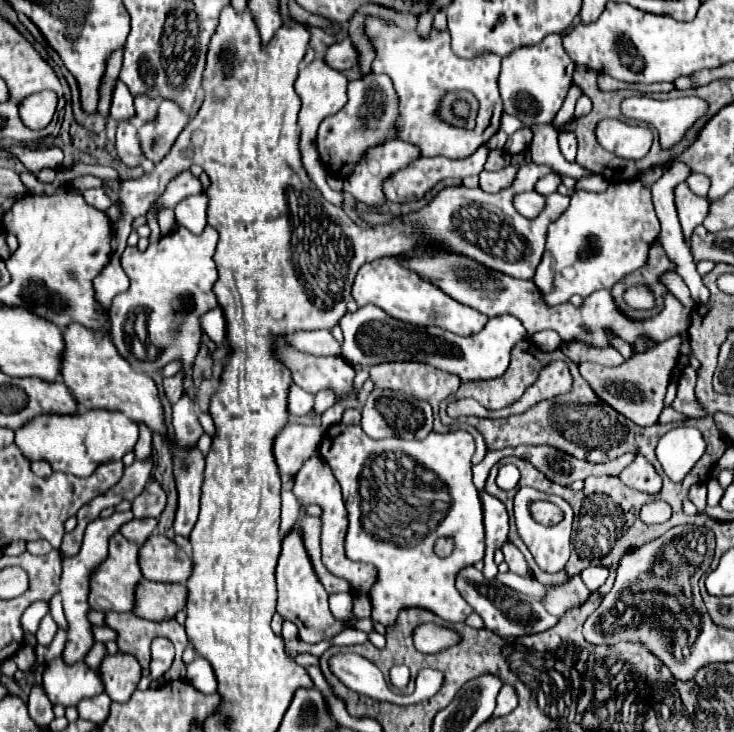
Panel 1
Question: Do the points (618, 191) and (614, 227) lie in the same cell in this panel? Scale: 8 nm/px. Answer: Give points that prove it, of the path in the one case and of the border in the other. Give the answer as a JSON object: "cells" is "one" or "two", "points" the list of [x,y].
{"cells":"one","points":[[616,209]]}

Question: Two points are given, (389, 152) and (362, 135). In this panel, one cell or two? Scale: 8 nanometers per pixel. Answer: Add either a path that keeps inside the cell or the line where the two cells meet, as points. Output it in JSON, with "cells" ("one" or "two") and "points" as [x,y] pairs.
{"cells":"two","points":[[344,179],[353,175],[356,165],[359,165],[360,159],[363,159],[371,148],[398,139]]}

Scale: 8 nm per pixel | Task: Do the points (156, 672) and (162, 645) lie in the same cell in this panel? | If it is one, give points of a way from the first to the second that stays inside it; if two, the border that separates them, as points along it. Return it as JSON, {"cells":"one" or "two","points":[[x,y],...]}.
{"cells":"one","points":[[165,666]]}

